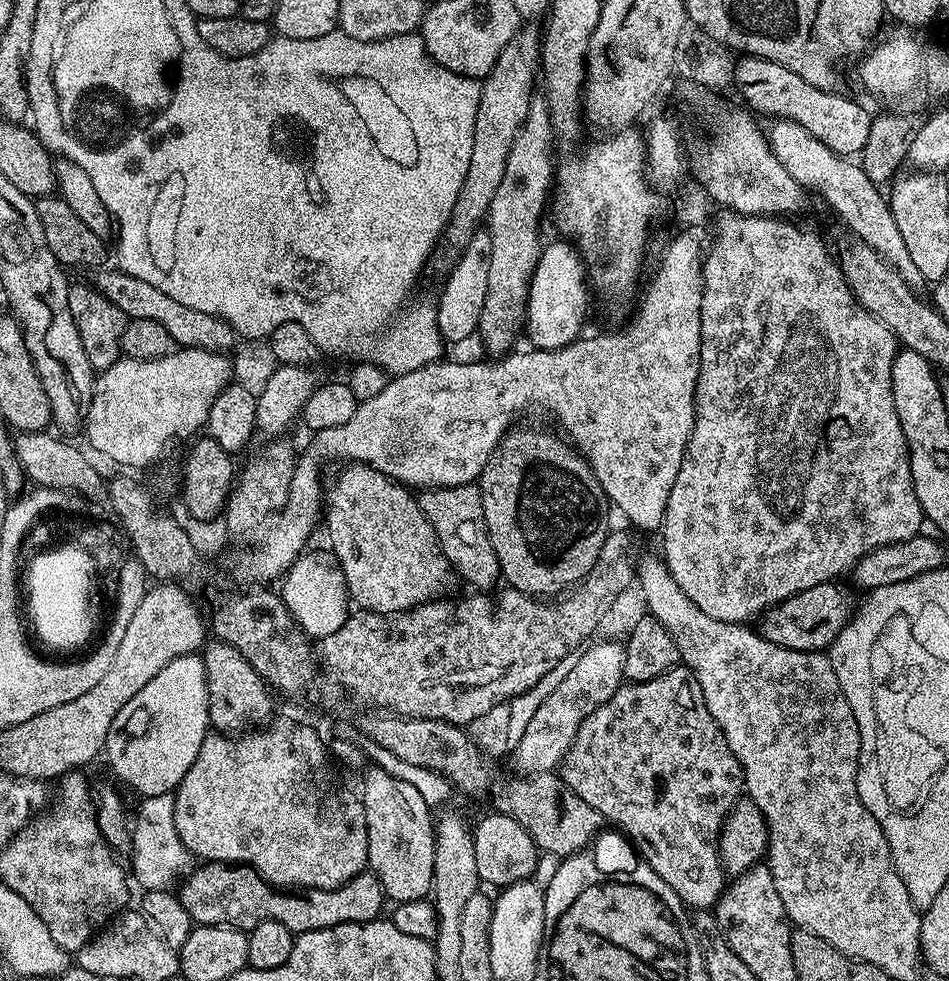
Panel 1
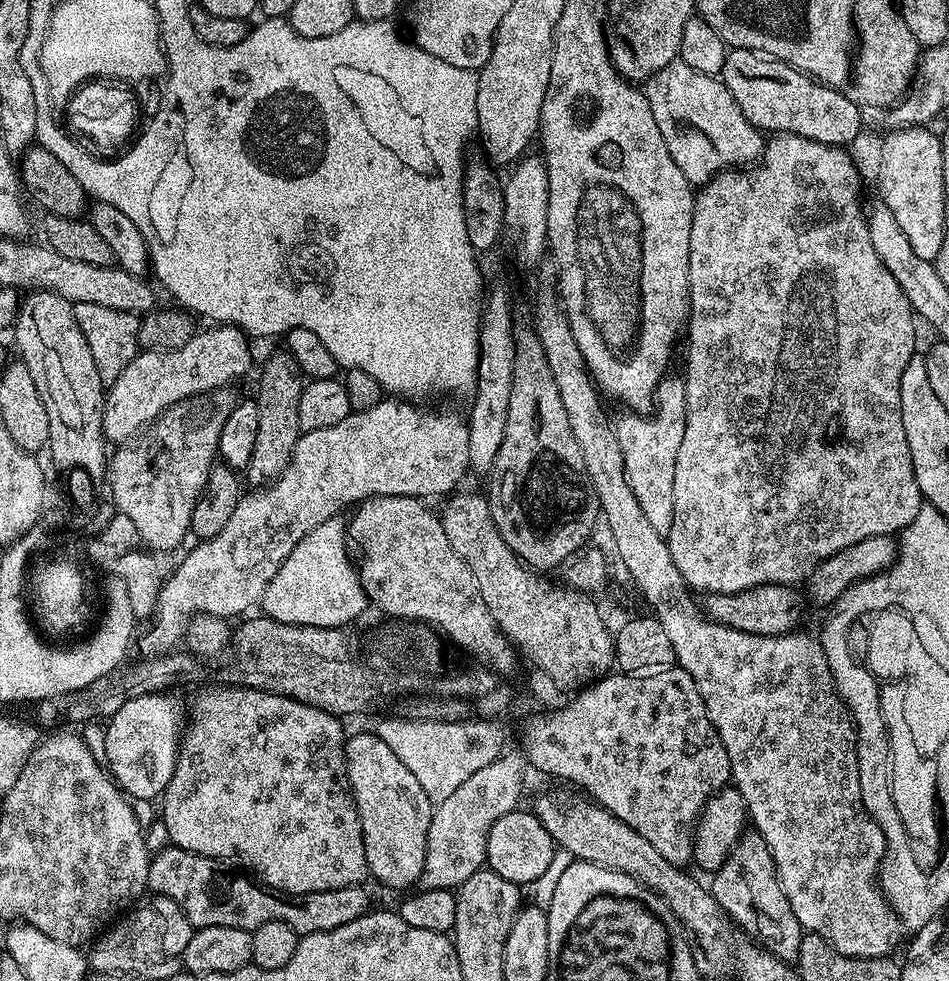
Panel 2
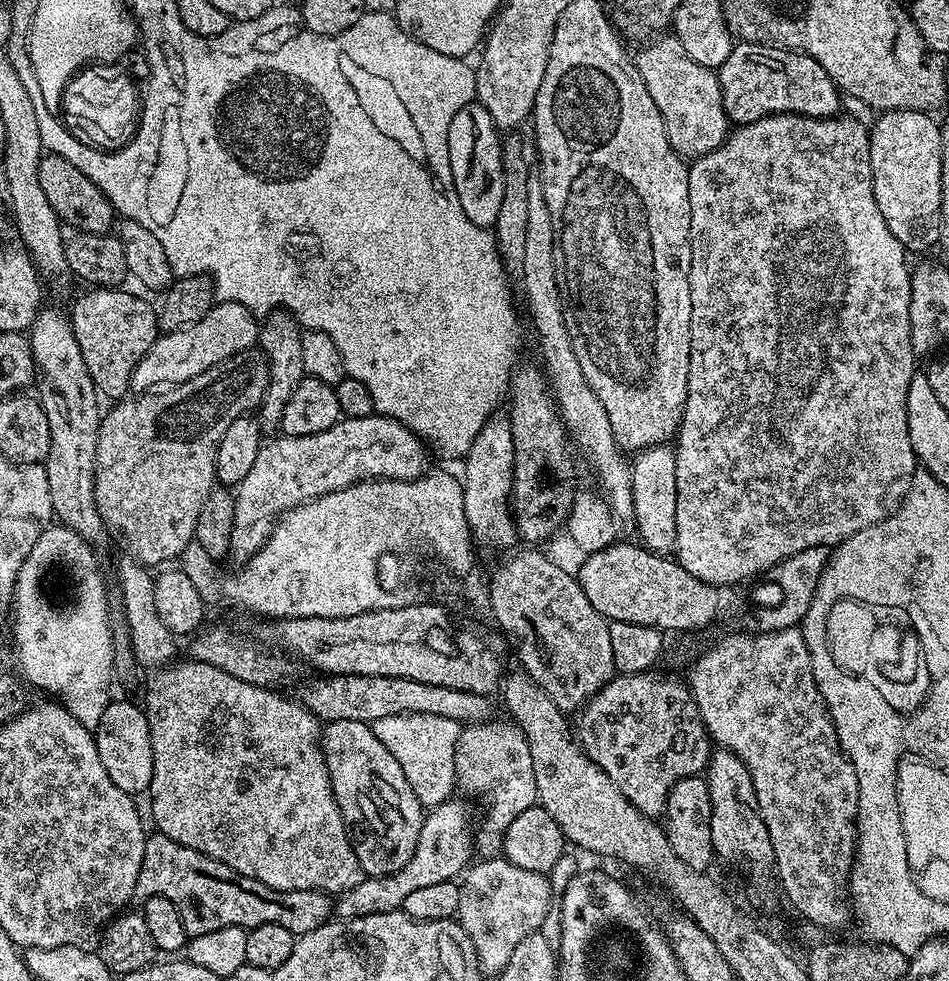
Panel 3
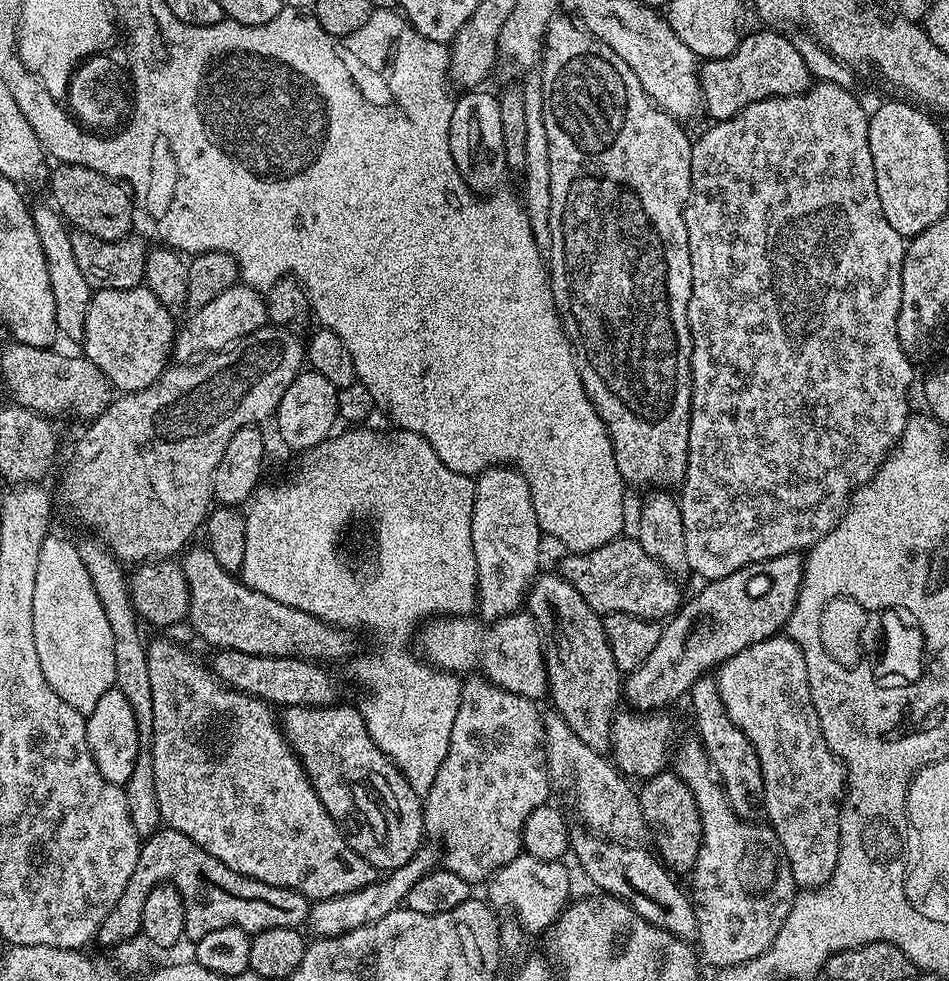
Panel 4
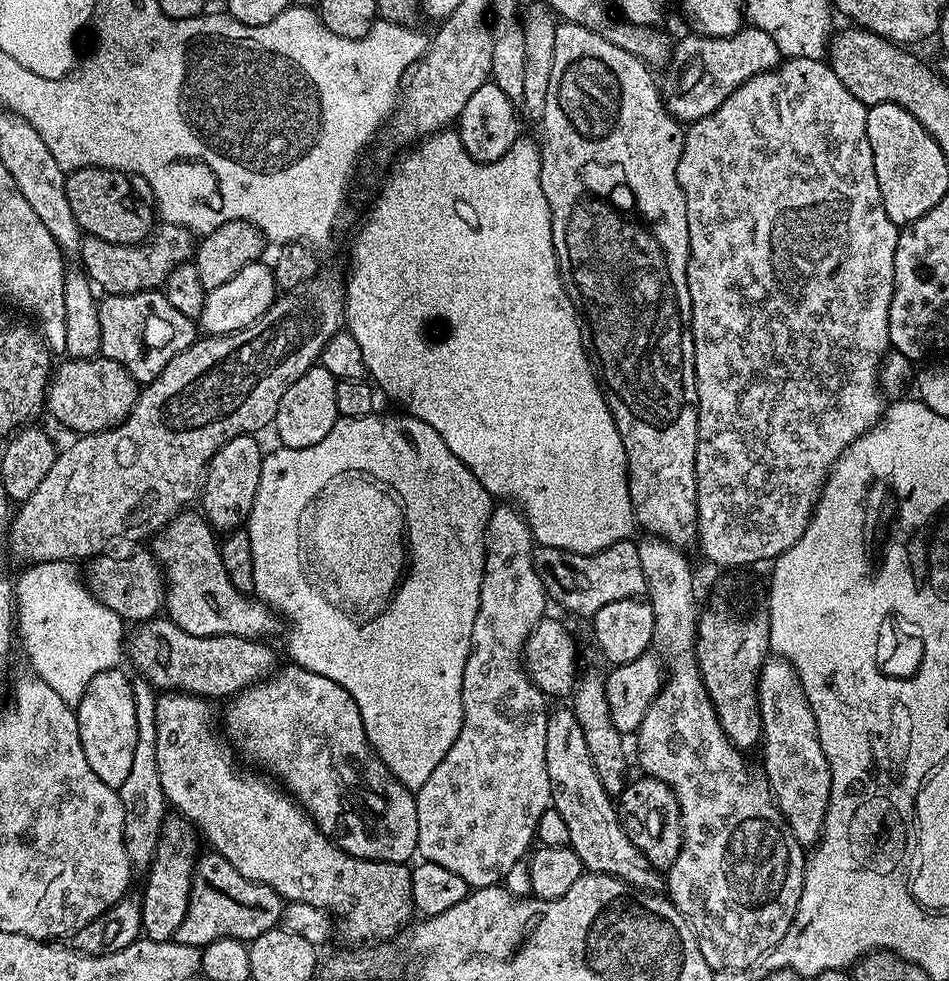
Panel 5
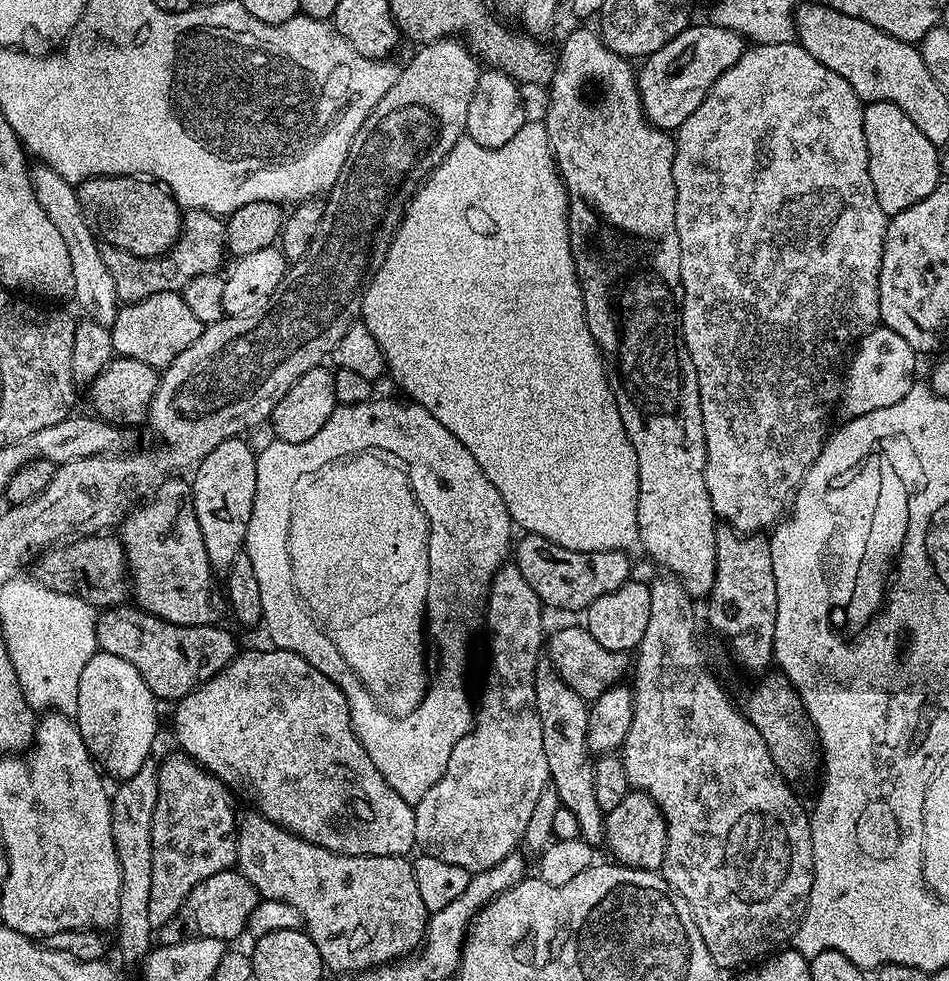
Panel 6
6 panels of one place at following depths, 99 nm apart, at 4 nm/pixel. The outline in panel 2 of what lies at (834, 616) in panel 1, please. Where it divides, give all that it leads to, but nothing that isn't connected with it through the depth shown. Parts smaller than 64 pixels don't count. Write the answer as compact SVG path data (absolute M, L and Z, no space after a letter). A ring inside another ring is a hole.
M763 584L757 588L745 588L744 591L734 594L705 595L702 608L716 623L725 624L734 630L759 636L781 636L801 627L800 619L804 616L806 600L796 591L797 589L790 584Z

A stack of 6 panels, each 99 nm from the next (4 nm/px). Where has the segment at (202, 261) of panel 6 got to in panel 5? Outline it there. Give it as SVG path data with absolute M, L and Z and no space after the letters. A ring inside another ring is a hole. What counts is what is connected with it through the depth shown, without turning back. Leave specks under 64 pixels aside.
M161 223L149 235L148 239L140 241L139 244L115 244L106 242L97 236L85 235L80 242L79 255L84 256L83 271L97 289L105 288L103 291L109 296L129 296L139 292L150 292L163 289L170 274L179 264L189 263L194 256L194 233L188 228L180 228L177 224Z

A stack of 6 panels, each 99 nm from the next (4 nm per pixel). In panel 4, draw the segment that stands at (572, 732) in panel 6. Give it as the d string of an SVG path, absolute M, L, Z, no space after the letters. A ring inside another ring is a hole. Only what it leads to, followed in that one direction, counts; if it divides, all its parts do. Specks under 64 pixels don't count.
M583 826L570 832L570 852L580 863L580 868L597 884L601 893L616 896L631 904L632 909L648 924L658 926L681 938L696 936L696 910L689 893L675 884L673 873L644 846L633 846L628 842L605 840Z

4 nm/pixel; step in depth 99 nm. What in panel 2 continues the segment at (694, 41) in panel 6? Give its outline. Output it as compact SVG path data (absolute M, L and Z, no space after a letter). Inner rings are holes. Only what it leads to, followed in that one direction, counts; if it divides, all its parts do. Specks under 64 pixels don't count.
M733 48L724 57L722 79L726 90L734 94L738 110L742 110L761 133L789 132L823 144L848 146L860 132L860 105L850 102L846 94L828 84L821 84L808 73L783 64L781 60L751 52L749 48Z

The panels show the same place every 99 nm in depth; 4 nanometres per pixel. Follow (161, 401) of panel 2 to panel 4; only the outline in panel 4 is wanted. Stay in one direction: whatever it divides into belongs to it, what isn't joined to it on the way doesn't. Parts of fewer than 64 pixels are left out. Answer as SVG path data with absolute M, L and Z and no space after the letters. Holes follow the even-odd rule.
M237 282L222 290L222 294L214 298L214 302L206 302L206 306L195 309L191 315L176 333L174 356L180 362L191 361L201 354L222 352L269 323L265 297L257 289L243 282Z

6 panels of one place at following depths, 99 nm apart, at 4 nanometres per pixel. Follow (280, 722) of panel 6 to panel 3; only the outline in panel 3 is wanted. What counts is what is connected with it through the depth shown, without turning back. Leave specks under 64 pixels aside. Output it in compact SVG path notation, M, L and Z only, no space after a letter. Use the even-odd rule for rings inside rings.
M329 720L323 725L320 748L324 751L332 793L338 802L338 810L348 825L352 843L356 845L356 853L364 867L365 876L385 876L402 870L402 866L406 866L406 862L414 858L426 809L418 802L418 794L410 790L410 782L406 782L406 774L402 774L402 766L398 766L394 754L390 754L390 750L386 750L386 746L378 742L370 724L345 720Z

